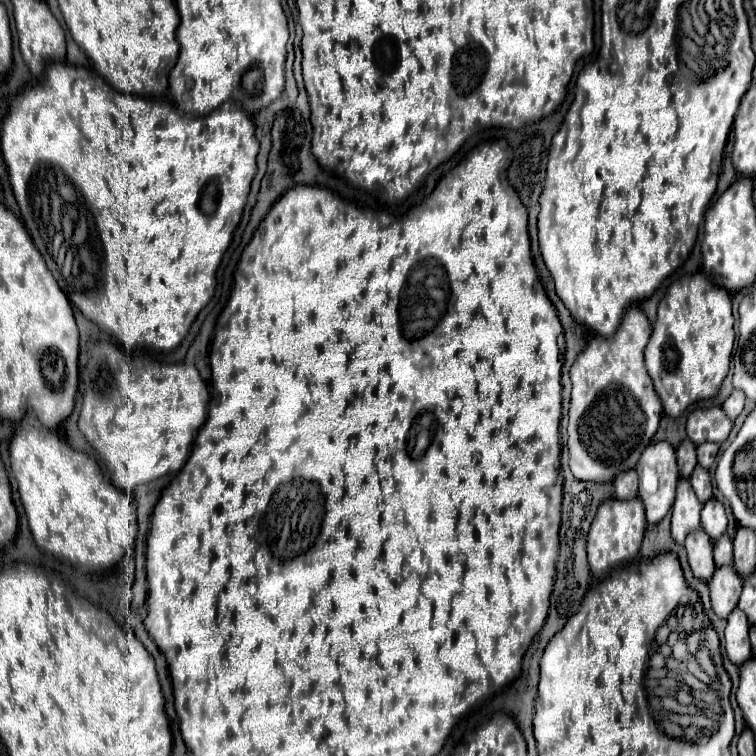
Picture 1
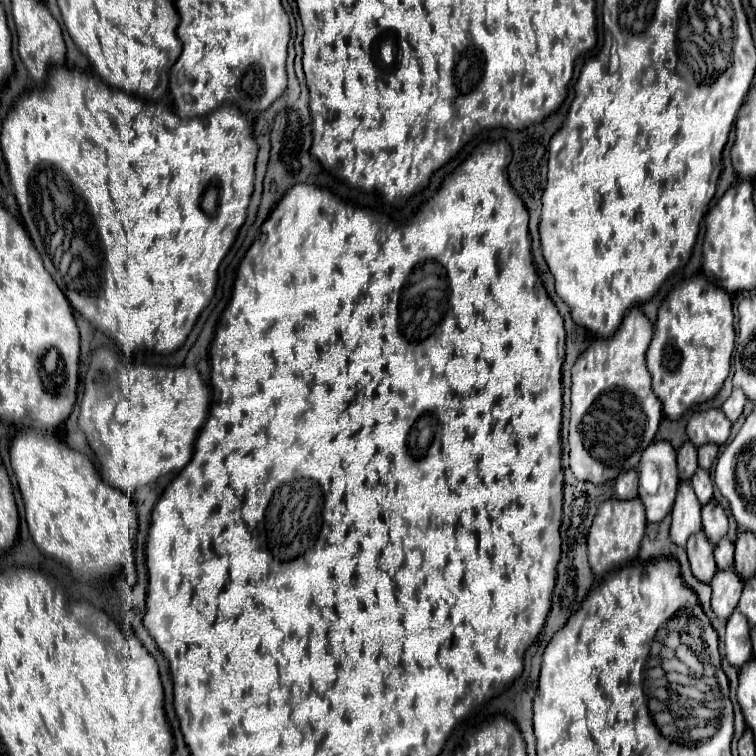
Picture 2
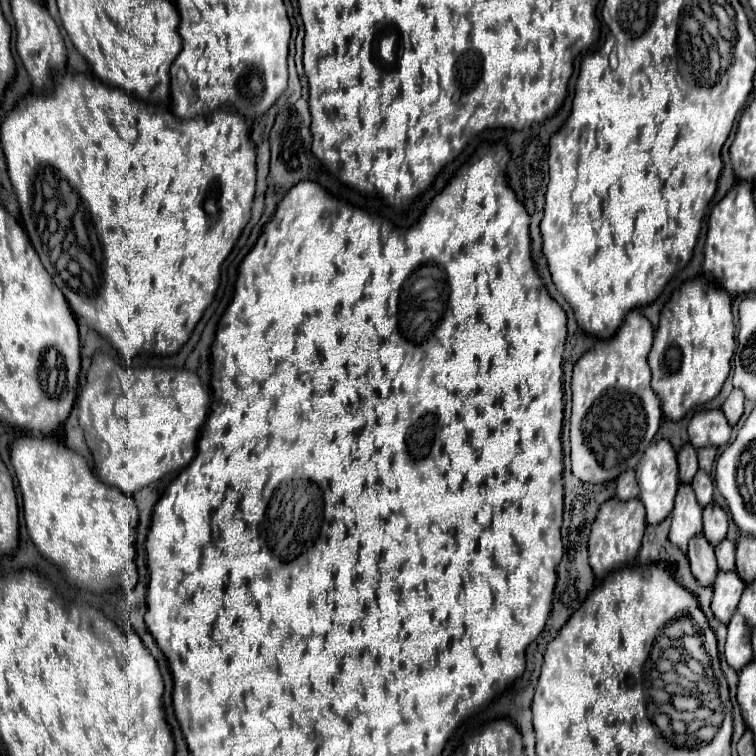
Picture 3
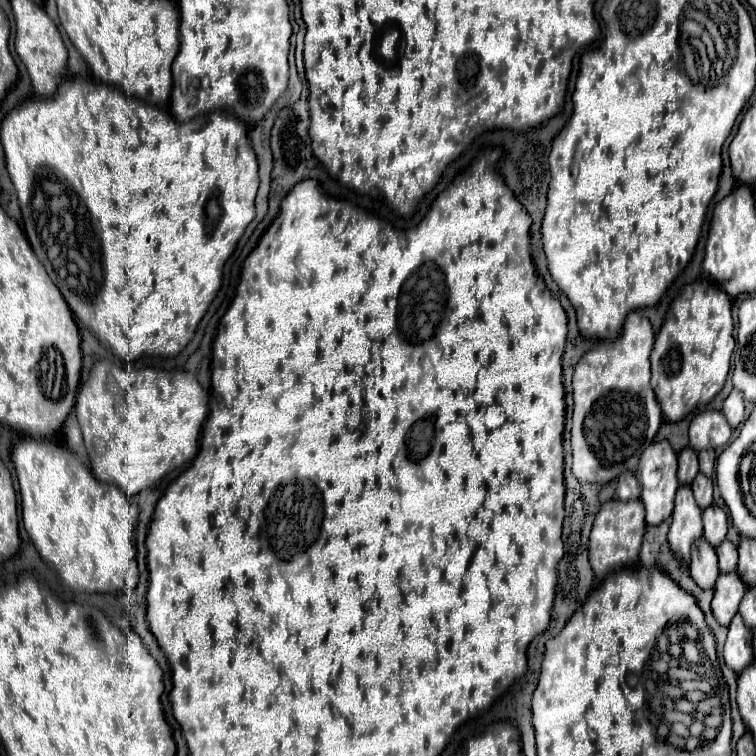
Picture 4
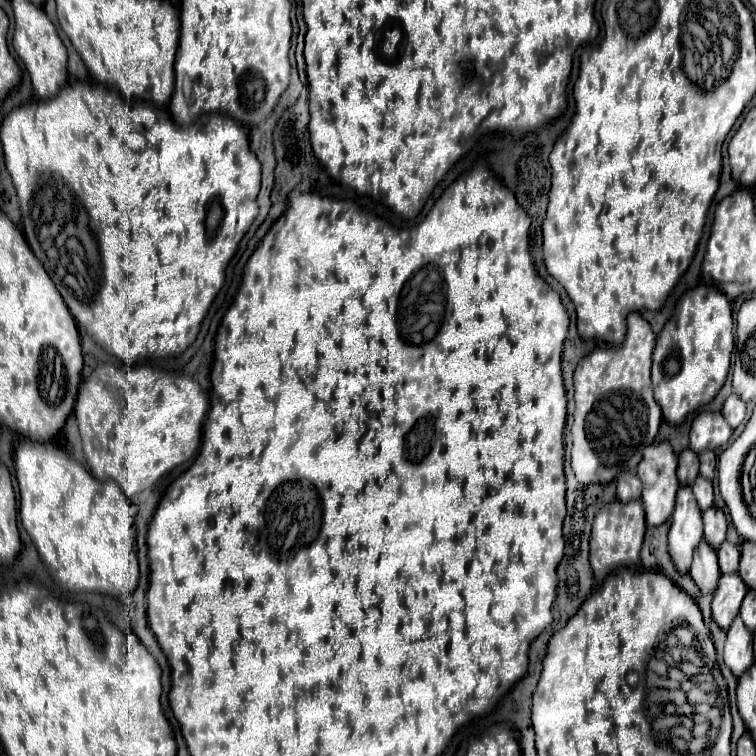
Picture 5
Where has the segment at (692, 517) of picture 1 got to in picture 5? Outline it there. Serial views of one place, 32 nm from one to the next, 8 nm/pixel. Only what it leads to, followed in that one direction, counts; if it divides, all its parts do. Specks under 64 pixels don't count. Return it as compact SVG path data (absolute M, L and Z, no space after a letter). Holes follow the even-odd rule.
M682 486L676 494L676 508L668 532L668 552L680 572L688 572L692 552L702 538L702 510L696 504L692 488Z

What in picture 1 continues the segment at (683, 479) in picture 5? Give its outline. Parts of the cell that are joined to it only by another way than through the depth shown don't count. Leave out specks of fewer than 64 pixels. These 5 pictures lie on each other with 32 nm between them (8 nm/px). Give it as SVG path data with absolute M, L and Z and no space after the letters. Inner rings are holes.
M684 440L678 448L676 448L676 458L678 458L678 468L680 468L680 476L690 478L694 466L696 466L696 446L692 444L692 440Z

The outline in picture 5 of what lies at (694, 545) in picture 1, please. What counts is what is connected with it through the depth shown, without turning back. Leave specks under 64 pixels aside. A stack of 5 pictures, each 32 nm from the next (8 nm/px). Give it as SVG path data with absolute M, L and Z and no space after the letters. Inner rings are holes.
M702 540L696 546L694 552L694 560L690 566L690 576L692 580L698 584L698 588L702 592L714 592L718 586L718 578L720 578L720 568L718 568L718 558L716 558L716 550Z

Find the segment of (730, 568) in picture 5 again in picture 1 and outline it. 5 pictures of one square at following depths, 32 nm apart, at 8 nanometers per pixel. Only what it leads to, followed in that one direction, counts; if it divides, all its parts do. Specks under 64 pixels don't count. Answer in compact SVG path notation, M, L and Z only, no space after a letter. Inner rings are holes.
M728 534L714 542L714 562L716 566L732 564L732 538Z

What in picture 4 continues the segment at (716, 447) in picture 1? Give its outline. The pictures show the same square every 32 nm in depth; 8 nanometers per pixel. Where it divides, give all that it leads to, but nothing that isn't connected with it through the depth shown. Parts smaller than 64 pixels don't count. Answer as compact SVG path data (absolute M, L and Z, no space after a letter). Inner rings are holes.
M712 448L698 452L698 460L700 460L700 472L704 472L706 476L712 476L714 470L714 462L716 462L716 452Z

